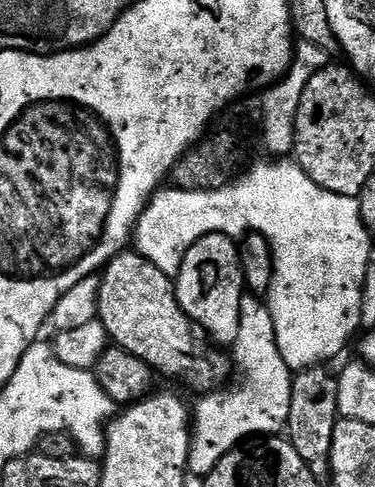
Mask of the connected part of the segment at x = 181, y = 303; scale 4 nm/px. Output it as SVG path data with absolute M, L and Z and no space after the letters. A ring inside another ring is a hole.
M219 233L199 239L182 257L176 292L178 306L186 312L191 322L218 344L215 346L229 346L240 331L240 303L244 296L239 246Z

